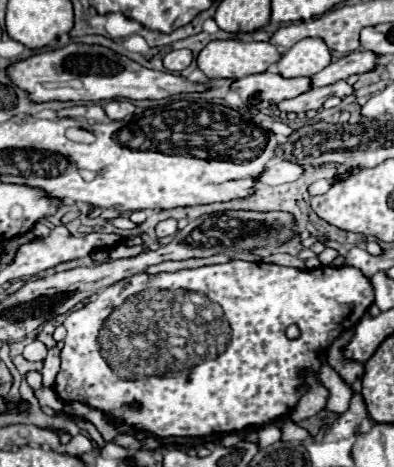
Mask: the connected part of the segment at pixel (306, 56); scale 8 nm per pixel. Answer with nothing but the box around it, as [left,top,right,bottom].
[276,39,330,79]

